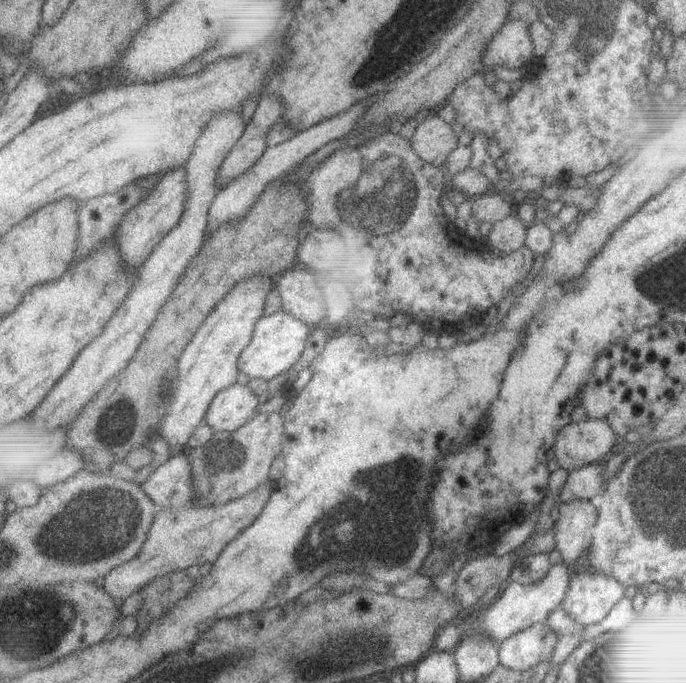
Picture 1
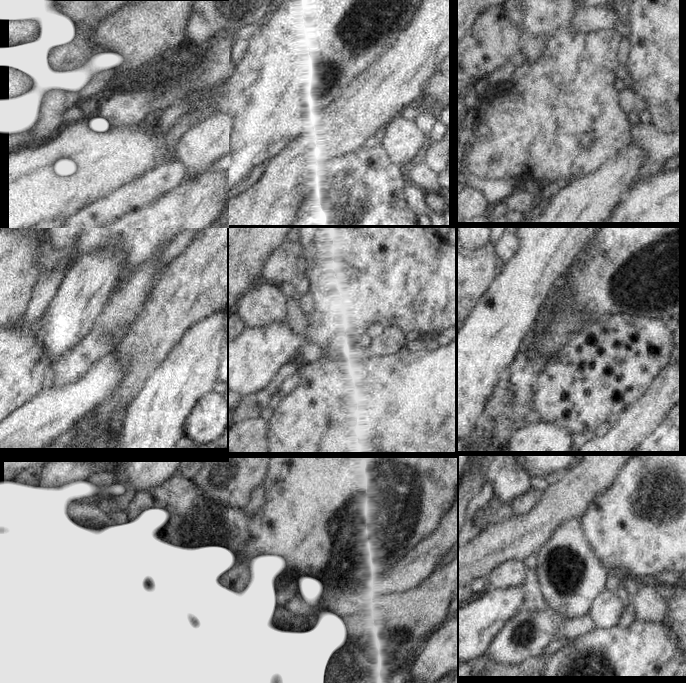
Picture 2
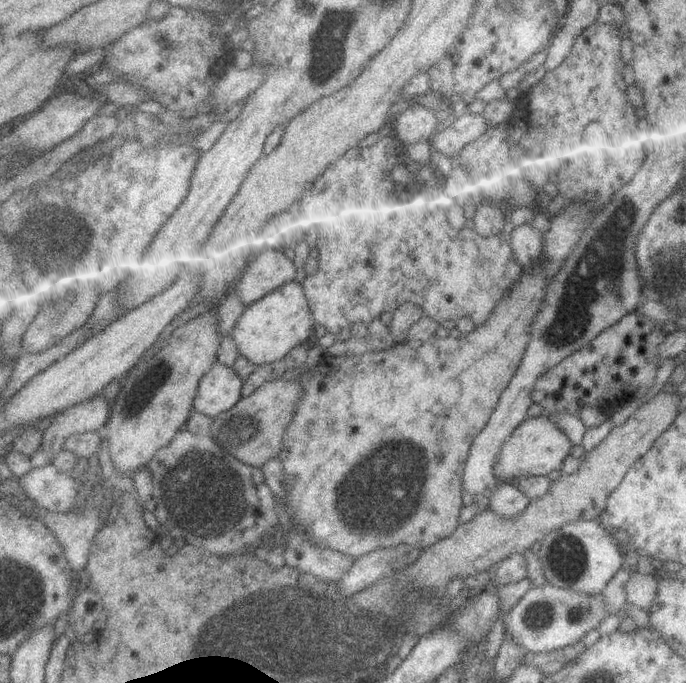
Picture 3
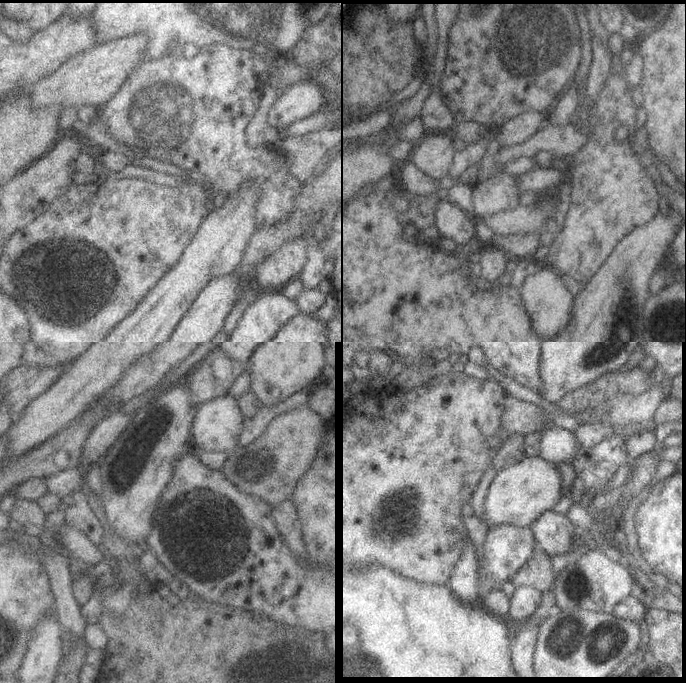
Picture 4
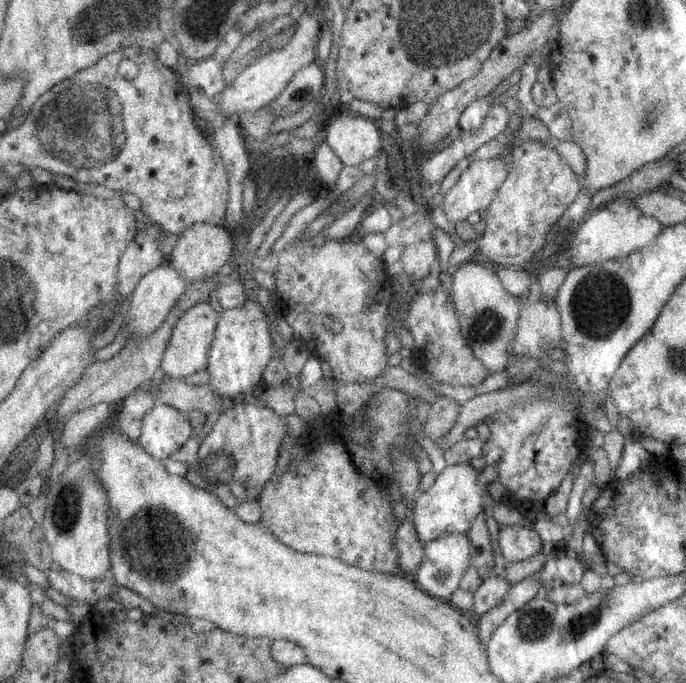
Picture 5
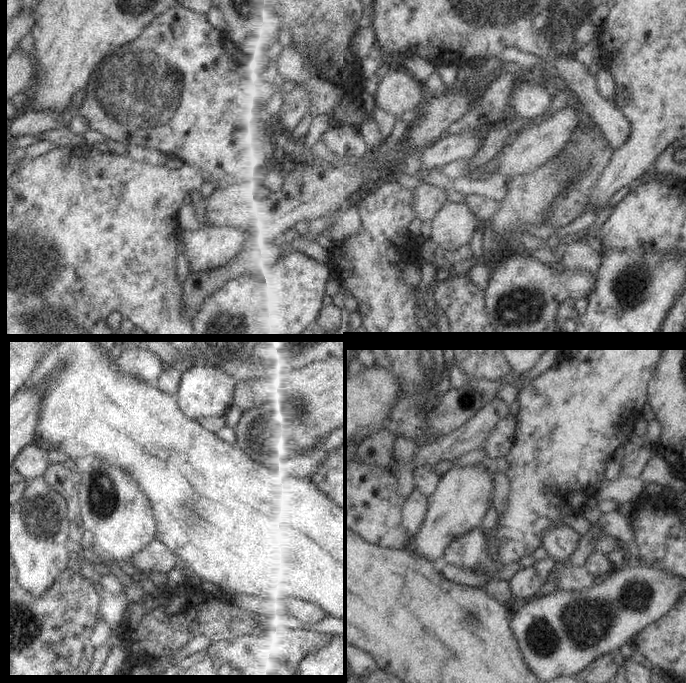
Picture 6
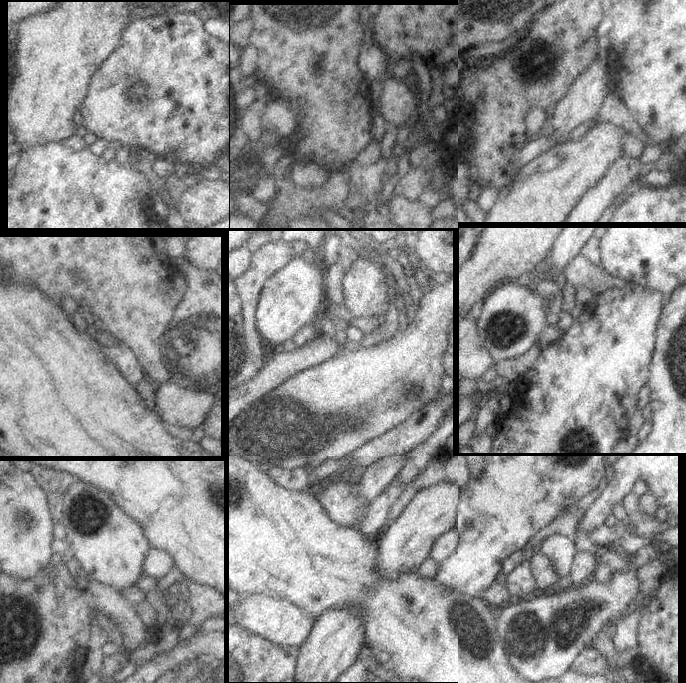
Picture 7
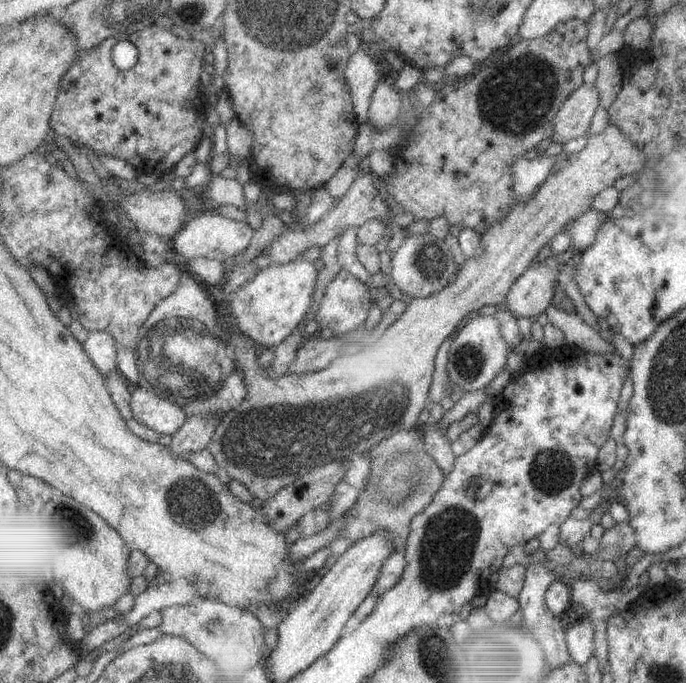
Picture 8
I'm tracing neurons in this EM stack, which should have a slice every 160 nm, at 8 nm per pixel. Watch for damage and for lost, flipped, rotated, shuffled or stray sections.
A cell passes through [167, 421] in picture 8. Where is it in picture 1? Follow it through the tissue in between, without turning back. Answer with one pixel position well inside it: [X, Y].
[236, 405]

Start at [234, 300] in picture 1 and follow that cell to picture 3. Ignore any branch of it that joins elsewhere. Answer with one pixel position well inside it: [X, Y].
[154, 401]

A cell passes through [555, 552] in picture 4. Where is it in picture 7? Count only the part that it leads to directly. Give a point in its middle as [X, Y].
[559, 549]

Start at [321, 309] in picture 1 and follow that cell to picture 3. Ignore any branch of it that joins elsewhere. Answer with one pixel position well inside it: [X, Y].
[270, 269]

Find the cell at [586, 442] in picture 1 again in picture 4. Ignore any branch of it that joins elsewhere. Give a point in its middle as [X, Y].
[520, 494]

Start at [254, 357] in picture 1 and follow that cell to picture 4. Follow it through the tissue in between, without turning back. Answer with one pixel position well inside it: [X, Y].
[290, 357]

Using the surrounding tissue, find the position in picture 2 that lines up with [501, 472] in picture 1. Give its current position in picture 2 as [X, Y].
[482, 474]

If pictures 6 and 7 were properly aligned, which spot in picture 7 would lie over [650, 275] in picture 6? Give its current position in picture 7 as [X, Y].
[651, 287]

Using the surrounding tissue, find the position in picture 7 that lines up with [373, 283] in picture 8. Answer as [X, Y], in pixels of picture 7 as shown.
[390, 265]

